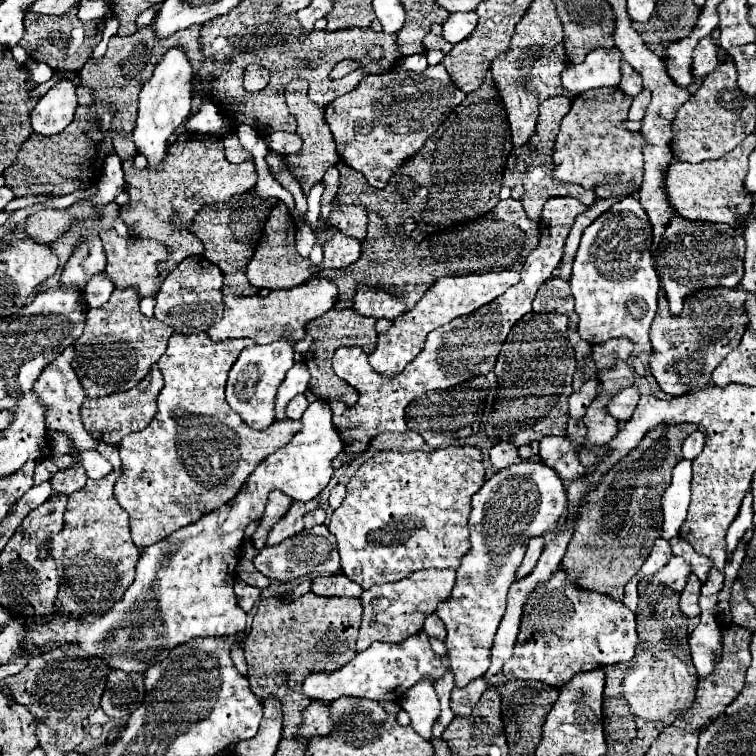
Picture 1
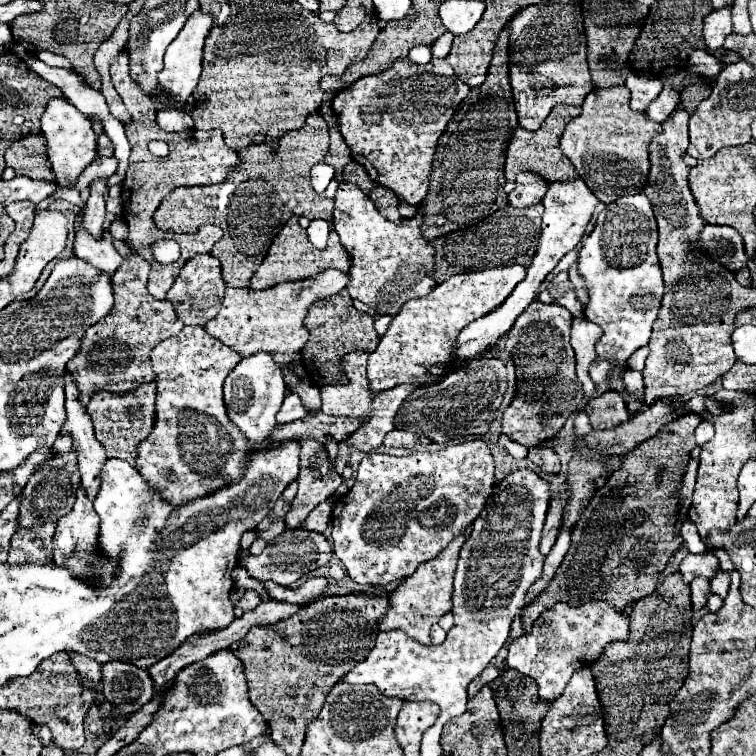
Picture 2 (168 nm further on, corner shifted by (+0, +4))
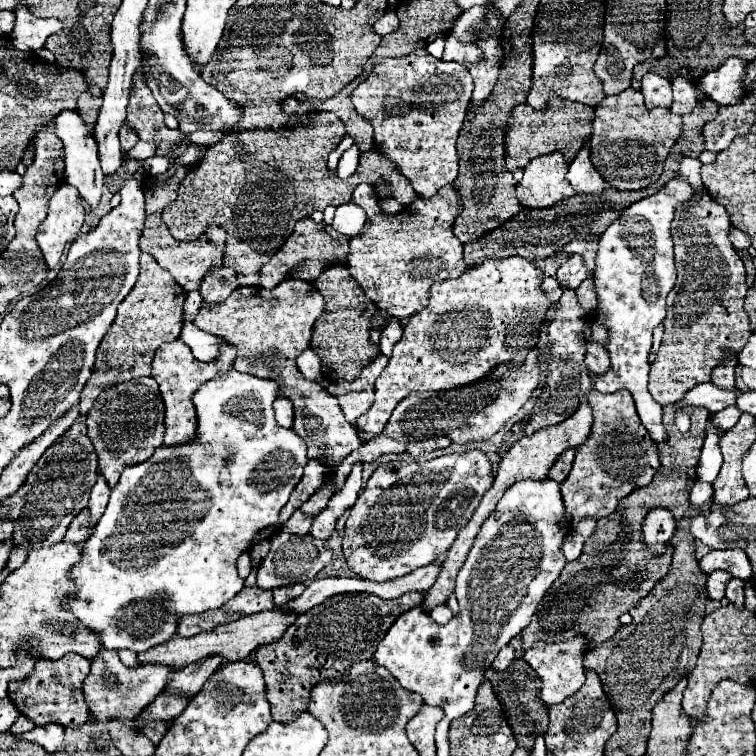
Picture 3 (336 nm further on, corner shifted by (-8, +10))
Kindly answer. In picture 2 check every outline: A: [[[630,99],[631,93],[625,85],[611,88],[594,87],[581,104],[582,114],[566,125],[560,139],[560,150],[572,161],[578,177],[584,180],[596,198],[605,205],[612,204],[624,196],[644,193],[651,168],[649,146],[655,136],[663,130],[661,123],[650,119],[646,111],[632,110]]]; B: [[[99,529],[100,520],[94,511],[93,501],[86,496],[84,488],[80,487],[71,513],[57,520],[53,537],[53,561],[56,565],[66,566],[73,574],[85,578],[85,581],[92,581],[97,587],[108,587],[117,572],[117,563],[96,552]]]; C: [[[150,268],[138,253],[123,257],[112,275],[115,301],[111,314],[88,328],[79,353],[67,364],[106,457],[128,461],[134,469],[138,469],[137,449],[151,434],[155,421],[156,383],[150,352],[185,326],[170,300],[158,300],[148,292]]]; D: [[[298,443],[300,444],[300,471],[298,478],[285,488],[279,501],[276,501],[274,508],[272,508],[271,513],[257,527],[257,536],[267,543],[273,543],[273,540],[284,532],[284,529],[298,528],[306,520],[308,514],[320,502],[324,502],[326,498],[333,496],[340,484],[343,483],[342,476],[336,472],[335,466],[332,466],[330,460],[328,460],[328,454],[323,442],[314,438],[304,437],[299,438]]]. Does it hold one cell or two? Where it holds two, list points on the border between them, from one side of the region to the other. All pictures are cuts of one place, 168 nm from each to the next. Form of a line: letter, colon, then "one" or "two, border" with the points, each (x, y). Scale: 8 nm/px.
A: one
B: one
C: two, border (152, 381), (140, 383), (128, 391), (97, 391), (86, 405)
D: two, border (297, 480), (298, 487), (296, 493), (284, 518), (287, 528)

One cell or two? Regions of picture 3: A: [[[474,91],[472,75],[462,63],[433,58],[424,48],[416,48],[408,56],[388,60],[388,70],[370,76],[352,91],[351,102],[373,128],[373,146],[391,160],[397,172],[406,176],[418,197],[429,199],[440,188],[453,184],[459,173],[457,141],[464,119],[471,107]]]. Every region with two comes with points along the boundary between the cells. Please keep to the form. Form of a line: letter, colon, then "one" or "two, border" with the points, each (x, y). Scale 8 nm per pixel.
A: one

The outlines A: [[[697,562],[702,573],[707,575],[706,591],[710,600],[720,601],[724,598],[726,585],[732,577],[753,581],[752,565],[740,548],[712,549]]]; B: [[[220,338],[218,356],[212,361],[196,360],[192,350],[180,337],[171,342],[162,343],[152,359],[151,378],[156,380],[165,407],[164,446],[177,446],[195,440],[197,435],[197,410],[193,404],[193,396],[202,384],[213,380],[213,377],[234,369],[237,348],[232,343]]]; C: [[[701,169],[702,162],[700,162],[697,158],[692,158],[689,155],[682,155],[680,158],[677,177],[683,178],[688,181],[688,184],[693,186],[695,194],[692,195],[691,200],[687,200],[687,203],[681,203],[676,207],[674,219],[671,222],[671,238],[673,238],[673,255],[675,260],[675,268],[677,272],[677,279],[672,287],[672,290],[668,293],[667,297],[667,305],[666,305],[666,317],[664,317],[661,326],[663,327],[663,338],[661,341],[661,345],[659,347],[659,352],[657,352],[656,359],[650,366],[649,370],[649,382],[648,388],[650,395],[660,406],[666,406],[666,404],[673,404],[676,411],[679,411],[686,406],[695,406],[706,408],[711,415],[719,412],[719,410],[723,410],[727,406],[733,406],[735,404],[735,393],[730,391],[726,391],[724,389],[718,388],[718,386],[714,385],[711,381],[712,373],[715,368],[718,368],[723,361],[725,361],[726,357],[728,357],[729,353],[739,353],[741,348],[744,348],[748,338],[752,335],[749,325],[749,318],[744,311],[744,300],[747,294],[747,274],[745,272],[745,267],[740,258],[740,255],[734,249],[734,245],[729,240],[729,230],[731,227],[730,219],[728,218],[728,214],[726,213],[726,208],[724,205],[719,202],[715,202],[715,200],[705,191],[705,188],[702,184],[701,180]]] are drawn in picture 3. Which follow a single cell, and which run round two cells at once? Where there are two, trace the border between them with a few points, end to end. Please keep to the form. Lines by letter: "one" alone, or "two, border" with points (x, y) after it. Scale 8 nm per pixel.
A: two, border (707, 575), (715, 569), (724, 569), (733, 576)
B: one
C: two, border (710, 381), (697, 383), (690, 387), (678, 400), (672, 403)

